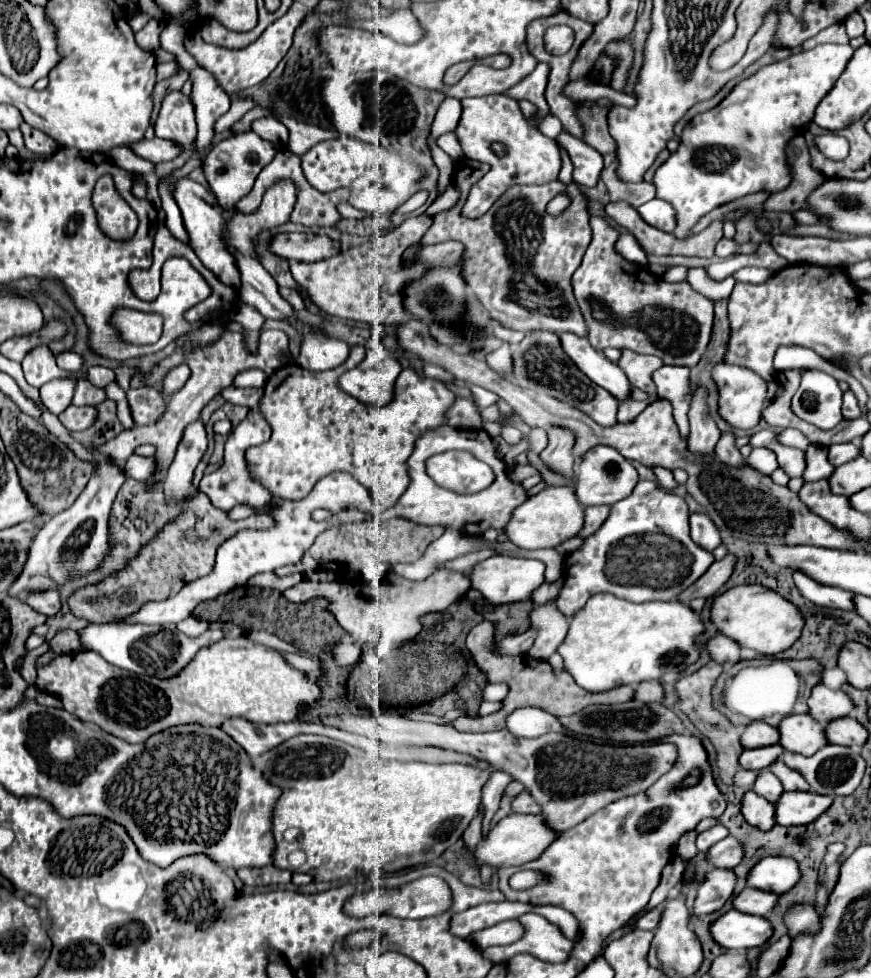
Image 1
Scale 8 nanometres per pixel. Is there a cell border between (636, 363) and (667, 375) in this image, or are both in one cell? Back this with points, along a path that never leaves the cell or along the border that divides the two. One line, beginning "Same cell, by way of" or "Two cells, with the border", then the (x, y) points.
Two cells, with the border (656, 398), (657, 390), (654, 381), (652, 380), (652, 374), (656, 370), (658, 370), (658, 368), (661, 368), (663, 365)

